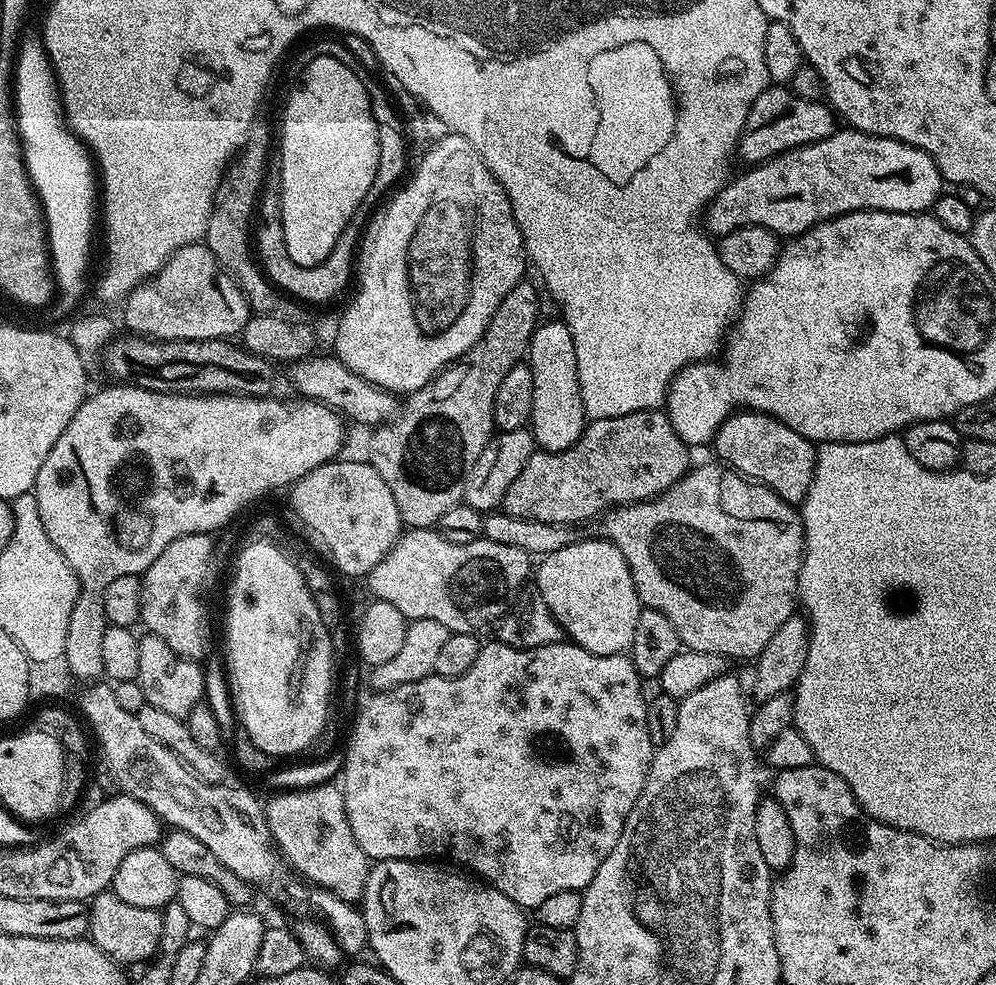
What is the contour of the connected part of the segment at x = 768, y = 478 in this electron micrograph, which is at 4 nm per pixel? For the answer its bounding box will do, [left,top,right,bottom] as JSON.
[715,410,817,505]

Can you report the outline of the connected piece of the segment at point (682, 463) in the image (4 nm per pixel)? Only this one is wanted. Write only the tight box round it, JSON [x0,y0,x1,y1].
[502,411,690,526]

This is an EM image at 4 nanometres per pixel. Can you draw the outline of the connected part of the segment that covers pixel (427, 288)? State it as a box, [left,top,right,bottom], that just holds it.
[334,134,526,394]

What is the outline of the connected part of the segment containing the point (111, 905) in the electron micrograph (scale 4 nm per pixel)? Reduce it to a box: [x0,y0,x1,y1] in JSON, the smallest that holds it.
[88,890,163,966]

